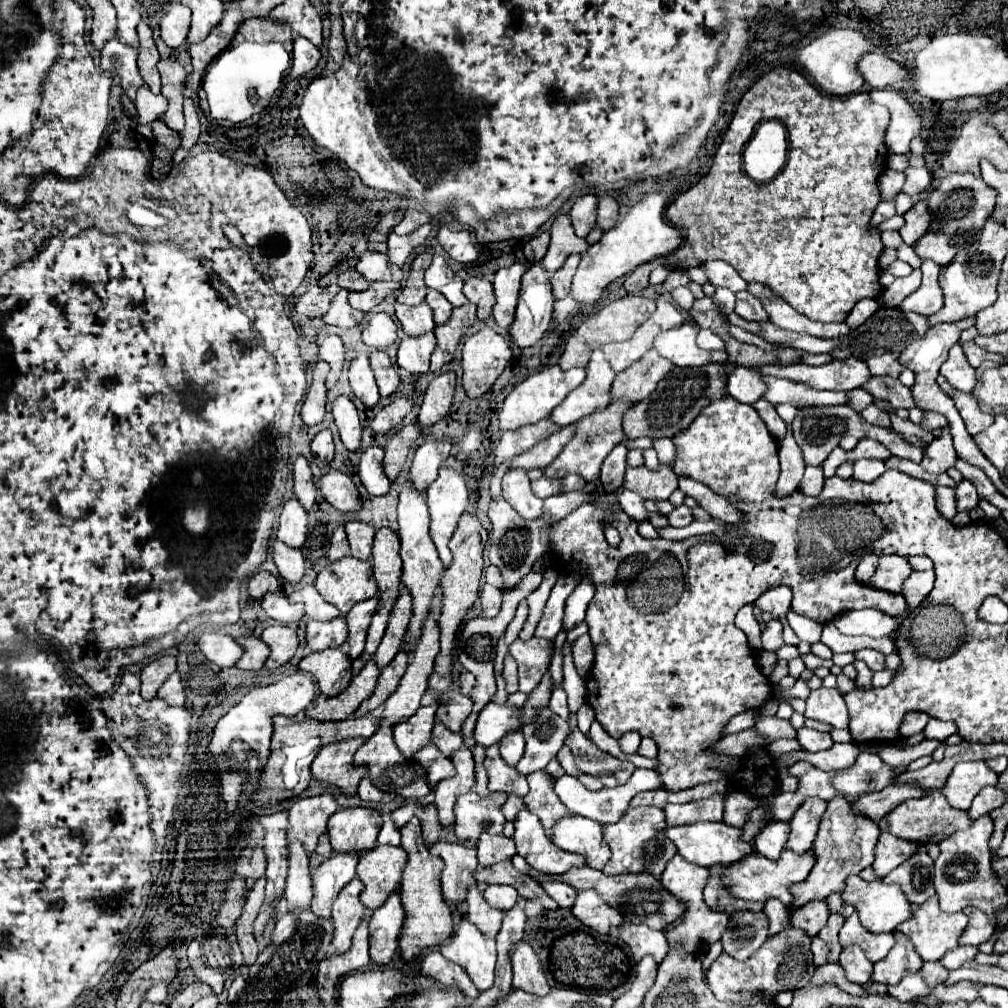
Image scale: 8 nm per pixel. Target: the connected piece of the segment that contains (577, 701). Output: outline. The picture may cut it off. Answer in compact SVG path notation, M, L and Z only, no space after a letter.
M570 655L564 659L564 689L568 693L568 709L576 713L586 703L586 681L576 673Z

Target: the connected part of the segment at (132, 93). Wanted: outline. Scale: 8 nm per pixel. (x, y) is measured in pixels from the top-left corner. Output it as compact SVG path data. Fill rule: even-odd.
M112 37L102 49L102 63L100 63L102 71L120 77L120 85L132 101L136 97L136 91L144 85L136 67L136 59L138 59L136 49L130 49L128 45L122 45L116 41L116 37Z

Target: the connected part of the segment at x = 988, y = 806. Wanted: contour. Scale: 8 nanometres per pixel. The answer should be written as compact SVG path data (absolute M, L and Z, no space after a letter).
M986 787L984 791L980 791L980 793L976 795L976 799L974 799L972 809L968 811L968 815L970 815L972 819L978 819L978 817L982 817L982 815L986 815L986 813L998 809L1000 805L1004 805L1004 799L1006 799L1006 795L1000 793L1000 789L996 789L996 787Z

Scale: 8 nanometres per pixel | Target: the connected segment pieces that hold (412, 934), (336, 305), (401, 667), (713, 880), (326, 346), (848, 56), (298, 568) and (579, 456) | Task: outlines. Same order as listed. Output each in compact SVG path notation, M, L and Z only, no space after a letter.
M412 817L410 823L400 829L400 835L402 835L402 849L408 855L404 879L400 885L400 899L406 911L406 919L400 931L400 955L406 963L412 963L424 949L446 941L452 935L454 923L452 923L452 911L444 903L444 897L440 891L440 873L444 869L444 861L440 857L430 855L428 847L422 841L420 821Z
M340 289L340 293L334 297L332 305L330 305L330 311L322 317L324 323L328 325L336 325L336 327L342 327L342 329L352 329L356 325L360 325L364 321L364 313L350 307L348 303L348 291Z
M402 649L402 651L394 657L394 661L392 661L388 667L382 669L382 673L380 673L380 677L378 677L378 685L376 685L372 697L368 697L368 699L356 709L354 715L362 717L362 715L366 715L366 713L378 709L380 705L384 705L384 701L396 691L396 687L398 687L402 675L404 675L404 671L406 671L408 657L410 657L410 655Z
M714 865L710 869L712 875L710 875L708 885L704 889L704 901L710 907L710 911L720 911L720 913L728 913L728 915L736 913L736 911L762 911L764 903L748 903L748 901L730 897L728 889L724 889L720 885L722 883L720 871L724 871L724 869L726 869L724 865Z
M328 335L326 337L326 341L320 347L320 359L330 365L326 385L332 387L338 381L340 371L342 371L342 363L344 363L344 345L342 345L338 335Z
M836 29L798 51L798 63L806 69L806 73L820 85L822 91L830 95L850 95L862 89L864 77L858 73L858 61L862 55L876 51L876 45L864 37L860 31L854 29Z
M274 541L274 563L286 583L298 583L304 577L304 557L300 549L292 549L282 541Z
M616 401L616 403L610 403L602 413L594 413L594 415L584 417L582 421L578 421L576 423L576 435L562 449L562 453L554 459L554 463L544 469L544 477L548 477L548 479L562 479L562 477L566 477L570 473L576 473L576 475L584 477L586 481L596 481L600 477L600 465L604 463L606 455L624 439L622 415L630 407L632 407L632 403Z

